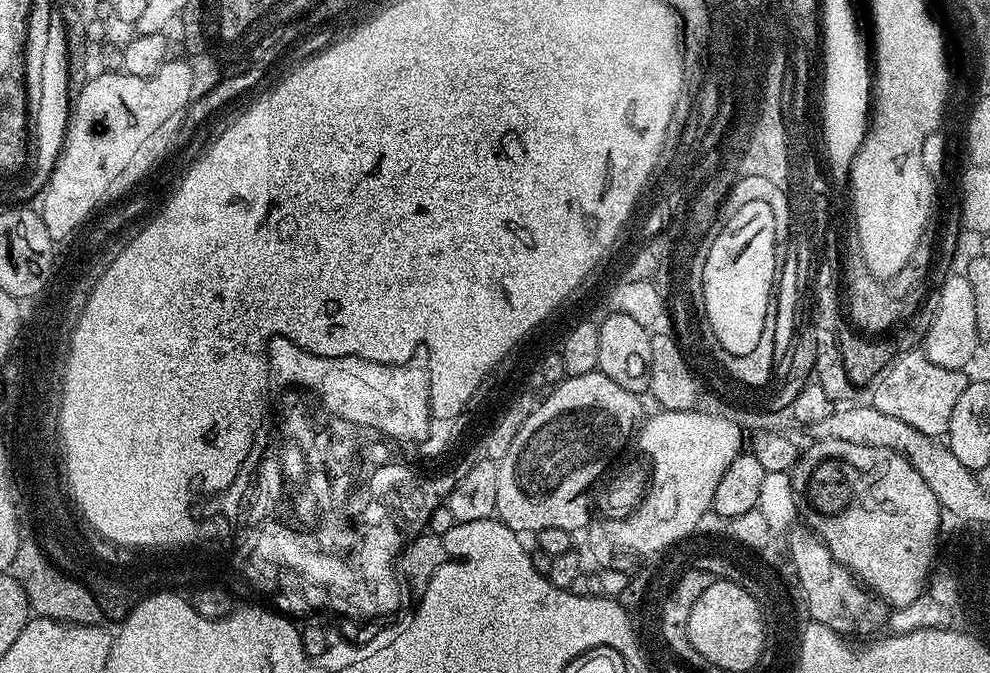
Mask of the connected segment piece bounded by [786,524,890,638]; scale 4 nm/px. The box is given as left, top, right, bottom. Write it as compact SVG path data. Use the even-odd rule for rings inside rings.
M796 524L790 528L786 538L788 538L788 550L786 546L786 552L790 554L792 560L790 564L794 569L794 576L799 585L800 594L804 596L810 614L809 619L813 623L824 625L843 636L851 636L850 634L860 636L856 638L867 637L864 635L876 631L879 627L882 628L887 623L890 615L889 605L878 596L870 593L848 569L833 560L828 555L828 548L817 539L814 531L805 525Z

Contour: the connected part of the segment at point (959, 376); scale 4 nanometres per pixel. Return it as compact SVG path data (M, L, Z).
M923 351L907 352L897 356L879 380L871 385L870 404L882 414L898 418L928 437L943 437L950 426L950 414L954 414L954 406L970 382L969 377L964 377L963 371L954 372L934 366L925 358Z

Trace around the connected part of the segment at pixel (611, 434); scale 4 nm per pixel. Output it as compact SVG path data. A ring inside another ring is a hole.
M599 370L590 374L578 374L570 377L568 380L562 381L553 390L549 391L532 409L532 413L522 423L521 429L514 436L513 442L510 444L509 450L505 457L498 461L498 502L496 503L496 516L499 520L509 528L510 531L517 534L535 534L542 530L566 530L567 532L576 534L578 530L587 529L590 524L590 512L576 512L572 508L576 508L572 502L574 498L584 496L587 488L603 474L608 468L608 463L623 450L628 444L628 439L633 439L634 433L638 428L636 419L640 416L640 400L641 397L630 390L622 390L622 386L618 386L614 382L610 382L610 378L606 378L606 374L602 374Z

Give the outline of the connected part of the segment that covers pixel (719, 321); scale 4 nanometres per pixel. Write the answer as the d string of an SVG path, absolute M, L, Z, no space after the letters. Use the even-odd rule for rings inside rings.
M766 202L761 204L748 204L748 208L744 208L744 212L740 212L740 216L736 216L736 220L732 220L732 224L728 224L728 228L724 228L724 236L720 236L720 240L716 240L716 248L712 248L712 256L708 256L708 269L704 271L704 277L700 279L700 295L704 297L704 309L706 310L706 318L708 326L712 330L712 335L718 338L718 342L728 351L729 357L737 358L746 356L754 350L754 346L758 343L758 338L762 335L762 322L769 320L768 308L770 302L770 294L772 286L776 282L773 275L774 258L776 257L776 235L774 234L774 214L770 214L770 206L766 206Z

